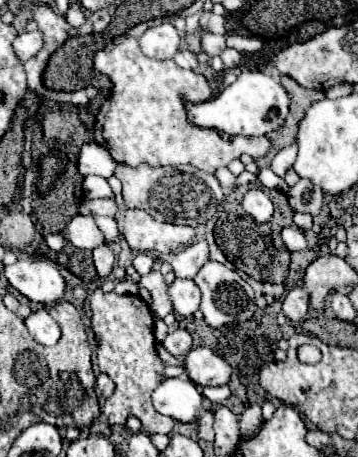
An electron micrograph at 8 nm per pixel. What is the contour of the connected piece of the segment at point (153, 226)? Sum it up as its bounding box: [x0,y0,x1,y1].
[123,209,195,253]

